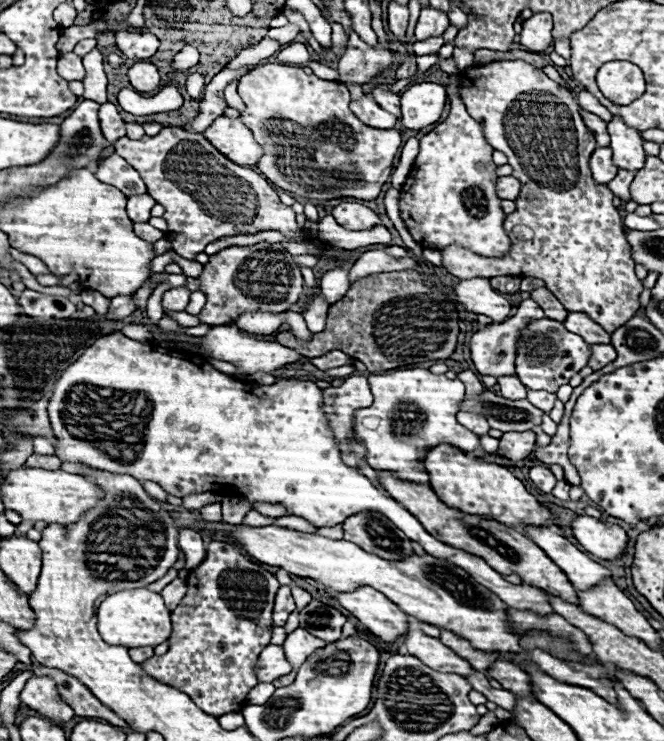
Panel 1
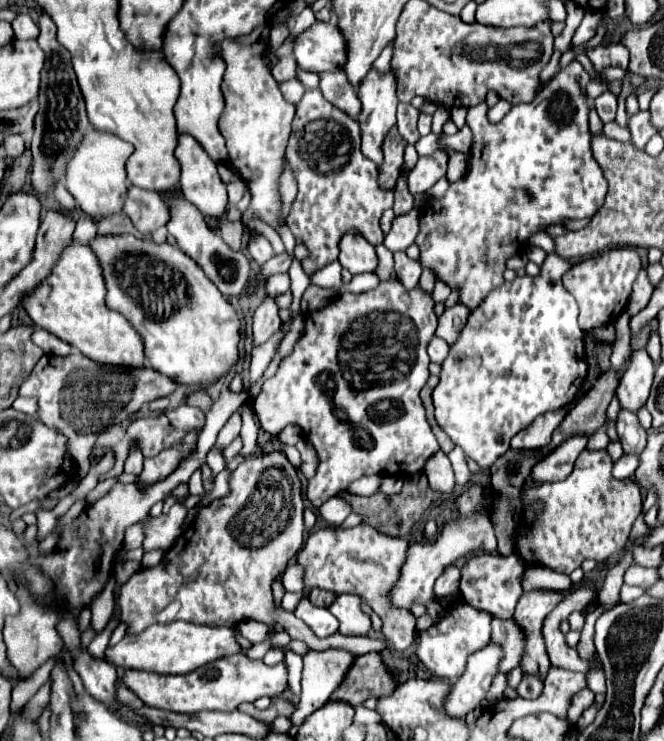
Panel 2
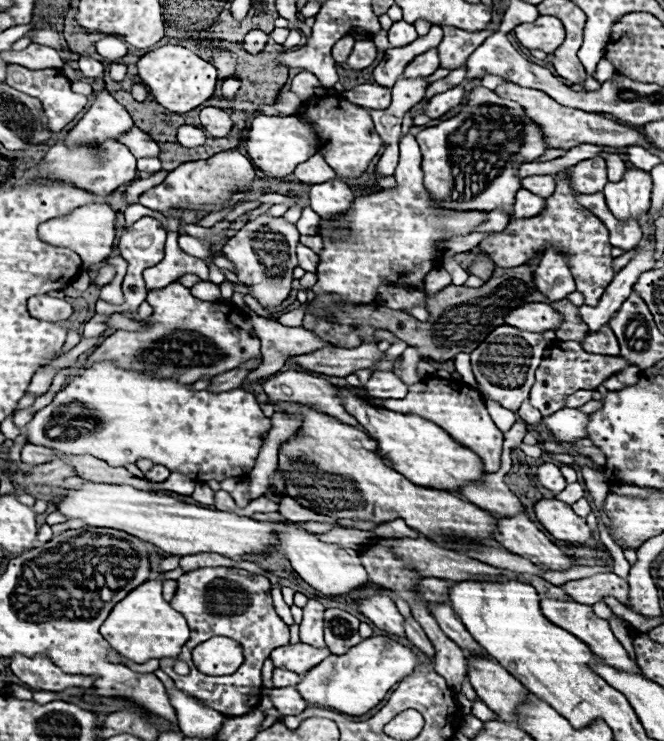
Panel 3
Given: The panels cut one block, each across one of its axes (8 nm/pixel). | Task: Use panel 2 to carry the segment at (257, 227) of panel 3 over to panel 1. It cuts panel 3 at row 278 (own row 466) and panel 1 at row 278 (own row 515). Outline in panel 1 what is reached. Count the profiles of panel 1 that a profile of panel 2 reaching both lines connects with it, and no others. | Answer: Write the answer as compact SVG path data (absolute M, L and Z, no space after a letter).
M258 242L252 246L230 246L220 250L218 254L210 256L210 262L204 264L204 272L200 274L200 290L208 296L206 306L198 314L200 324L216 326L216 324L228 324L234 322L242 312L286 312L292 304L298 302L304 280L300 274L298 264L292 260L294 256L286 252L282 244L270 244L270 242Z

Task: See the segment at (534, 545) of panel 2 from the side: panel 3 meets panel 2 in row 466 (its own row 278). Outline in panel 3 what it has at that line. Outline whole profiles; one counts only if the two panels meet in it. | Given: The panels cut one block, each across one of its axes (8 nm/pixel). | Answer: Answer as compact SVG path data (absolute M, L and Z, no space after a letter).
M556 180L556 190L550 198L546 198L546 206L538 216L510 220L510 224L502 232L494 232L484 238L478 250L494 260L496 266L516 268L534 260L546 248L562 248L568 256L568 266L574 272L576 290L584 294L586 306L596 306L602 292L606 290L608 282L614 278L612 268L612 244L608 242L608 228L584 206L576 200L576 190L568 180Z

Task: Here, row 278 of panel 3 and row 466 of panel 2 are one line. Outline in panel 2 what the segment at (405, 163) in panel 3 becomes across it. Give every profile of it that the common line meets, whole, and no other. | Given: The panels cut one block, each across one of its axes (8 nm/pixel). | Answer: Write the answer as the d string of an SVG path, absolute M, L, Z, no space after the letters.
M398 280L394 282L382 282L376 290L368 290L368 292L360 292L360 294L340 294L336 300L332 300L326 308L312 312L306 316L306 334L298 340L298 344L294 346L294 352L282 362L280 370L276 372L274 378L270 378L268 382L264 382L262 392L256 396L256 414L258 420L262 424L264 430L278 434L284 428L284 422L296 422L302 430L308 442L312 442L312 446L316 448L318 454L318 468L316 468L316 476L312 480L308 480L308 488L306 488L306 498L310 500L312 506L320 508L328 498L336 496L336 490L344 490L348 484L352 484L354 480L362 478L362 476L370 476L370 474L398 474L398 476L412 476L416 472L420 472L426 464L426 460L438 452L438 440L426 420L426 410L422 406L420 400L420 390L428 380L428 354L426 354L426 346L432 340L436 330L436 314L434 314L434 300L432 296L424 294L420 288L414 290L406 290Z

